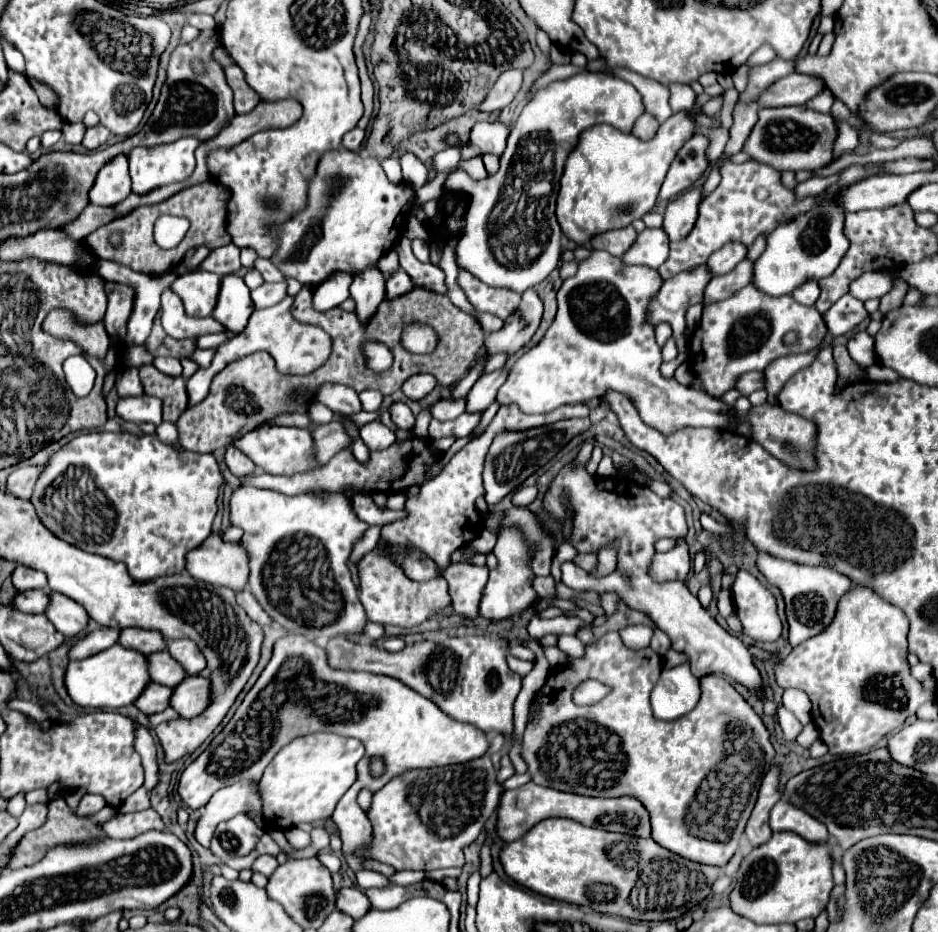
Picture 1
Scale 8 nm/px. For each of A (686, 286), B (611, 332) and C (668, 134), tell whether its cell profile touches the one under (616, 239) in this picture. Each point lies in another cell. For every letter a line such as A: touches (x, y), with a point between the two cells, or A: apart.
A: apart
B: touches (608, 252)
C: touches (609, 230)

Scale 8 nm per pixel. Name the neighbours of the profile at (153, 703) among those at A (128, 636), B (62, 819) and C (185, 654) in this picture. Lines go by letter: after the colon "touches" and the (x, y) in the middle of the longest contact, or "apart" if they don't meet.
A: apart
B: apart
C: apart

